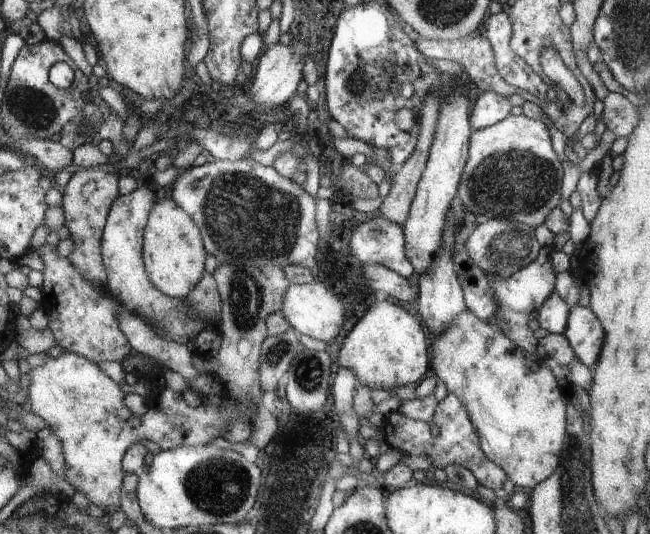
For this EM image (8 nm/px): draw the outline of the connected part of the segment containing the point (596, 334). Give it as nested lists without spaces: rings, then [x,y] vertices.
[[[590,306],[571,307],[567,329],[563,332],[580,362],[592,368],[599,361],[607,331]]]

